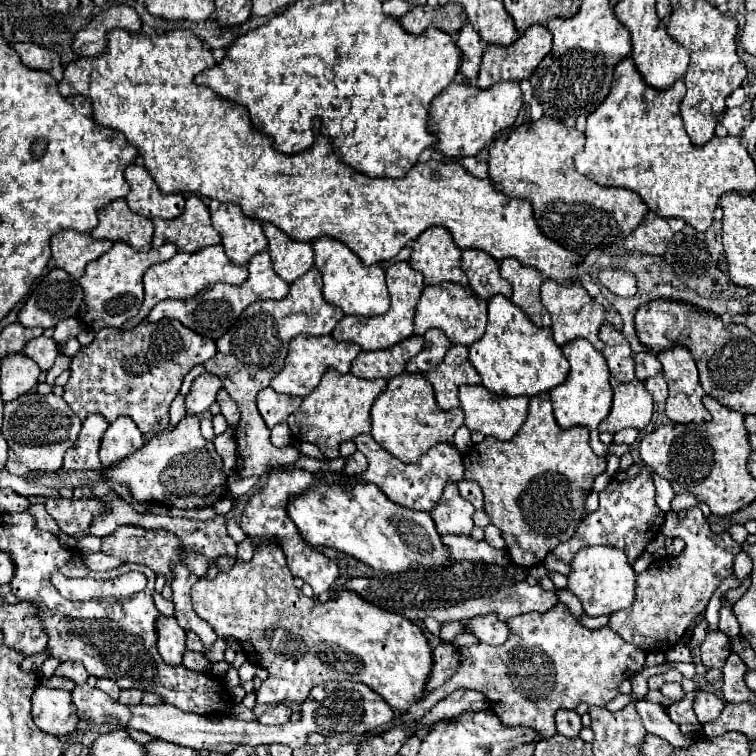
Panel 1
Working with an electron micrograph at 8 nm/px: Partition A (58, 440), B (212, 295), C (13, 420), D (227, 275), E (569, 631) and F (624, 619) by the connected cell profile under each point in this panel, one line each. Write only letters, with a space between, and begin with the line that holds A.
A C
B
D
E
F

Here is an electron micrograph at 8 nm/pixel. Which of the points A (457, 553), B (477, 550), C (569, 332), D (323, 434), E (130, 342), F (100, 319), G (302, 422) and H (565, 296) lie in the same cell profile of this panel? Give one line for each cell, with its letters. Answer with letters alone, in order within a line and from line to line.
A B
C H
D G
E
F

